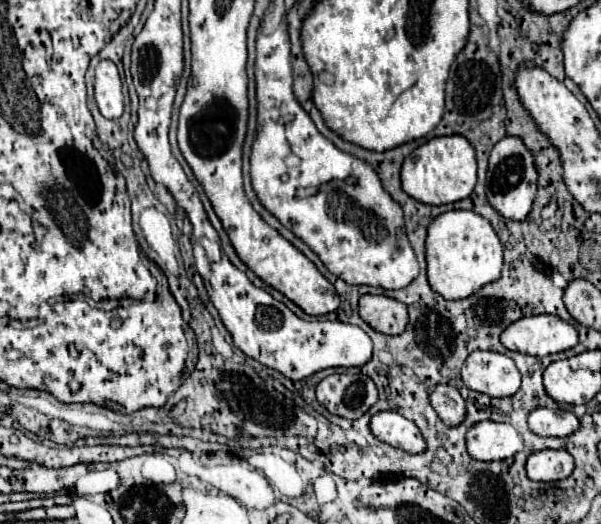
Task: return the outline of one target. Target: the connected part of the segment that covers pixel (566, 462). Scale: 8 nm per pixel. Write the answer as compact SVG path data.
M541 450L527 458L527 478L537 482L565 480L573 472L573 458L567 450Z

